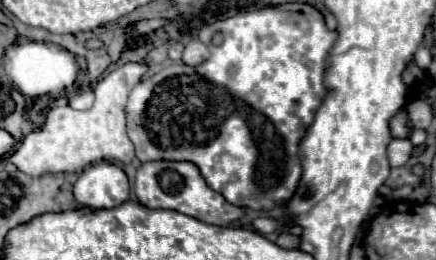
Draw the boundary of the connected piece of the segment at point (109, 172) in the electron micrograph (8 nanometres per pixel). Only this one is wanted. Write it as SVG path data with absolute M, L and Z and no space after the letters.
M98 163L78 177L74 183L76 201L92 209L112 209L130 197L130 183L122 167L114 163Z

